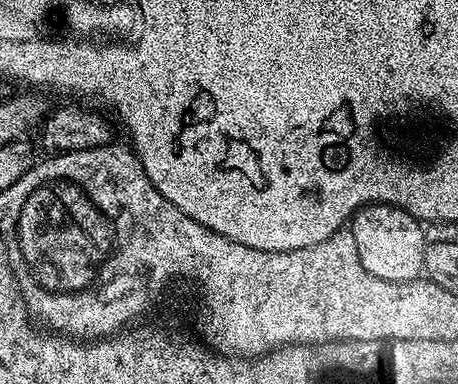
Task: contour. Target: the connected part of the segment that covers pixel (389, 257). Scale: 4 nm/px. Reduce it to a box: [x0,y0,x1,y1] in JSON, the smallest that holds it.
[351,204,427,282]

